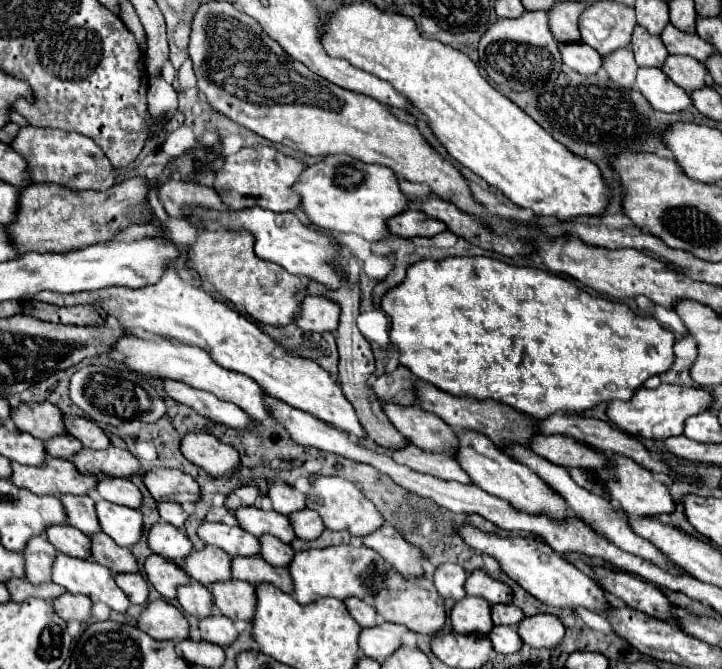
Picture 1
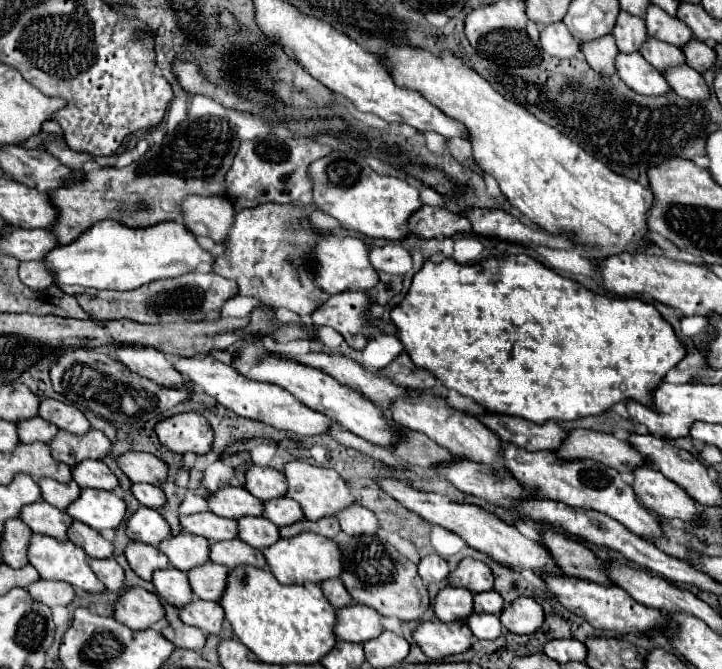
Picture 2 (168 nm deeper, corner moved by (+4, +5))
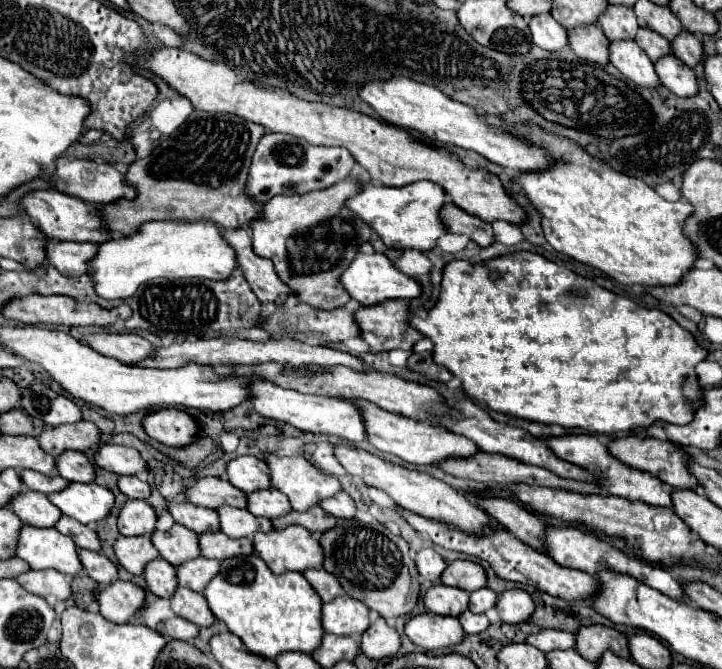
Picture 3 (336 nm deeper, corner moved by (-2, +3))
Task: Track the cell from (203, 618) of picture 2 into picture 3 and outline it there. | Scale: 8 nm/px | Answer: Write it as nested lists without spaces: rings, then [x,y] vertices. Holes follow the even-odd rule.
[[[175,589],[171,597],[171,609],[175,615],[199,625],[199,627],[209,627],[215,621],[215,615],[207,609],[207,603],[203,601],[201,593],[195,593],[191,589]]]

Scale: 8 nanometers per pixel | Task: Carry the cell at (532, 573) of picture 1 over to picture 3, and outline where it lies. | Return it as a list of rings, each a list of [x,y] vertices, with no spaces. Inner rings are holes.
[[[335,443],[333,451],[335,451],[337,461],[345,467],[345,471],[349,475],[361,477],[367,485],[383,489],[403,509],[409,509],[423,517],[431,517],[435,521],[443,521],[447,525],[455,525],[459,529],[463,529],[465,533],[483,533],[483,531],[487,531],[487,527],[499,527],[489,519],[487,513],[483,513],[483,509],[473,505],[465,495],[461,495],[459,491],[455,491],[441,479],[435,479],[435,477],[415,471],[415,469],[407,469],[403,465],[395,465],[353,443]]]

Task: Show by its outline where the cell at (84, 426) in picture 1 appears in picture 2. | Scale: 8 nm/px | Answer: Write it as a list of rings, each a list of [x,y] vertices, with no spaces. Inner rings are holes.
[[[55,399],[43,401],[39,415],[51,421],[53,425],[57,425],[61,431],[69,431],[73,435],[85,435],[91,429],[87,417],[77,407],[63,401],[55,401]]]

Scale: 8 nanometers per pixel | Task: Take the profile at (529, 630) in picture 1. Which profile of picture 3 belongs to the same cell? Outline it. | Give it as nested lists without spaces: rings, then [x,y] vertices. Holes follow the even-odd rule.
[[[509,589],[497,597],[495,609],[499,611],[503,623],[517,625],[527,621],[527,617],[531,617],[531,609],[535,609],[535,605],[529,593],[525,593],[523,589]]]

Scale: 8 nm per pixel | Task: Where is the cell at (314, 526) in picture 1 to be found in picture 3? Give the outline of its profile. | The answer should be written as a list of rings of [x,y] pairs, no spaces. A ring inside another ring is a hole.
[[[267,487],[267,489],[257,489],[253,493],[247,493],[247,511],[271,519],[289,513],[291,505],[287,505],[287,497],[283,497],[283,493],[279,493],[273,487]]]

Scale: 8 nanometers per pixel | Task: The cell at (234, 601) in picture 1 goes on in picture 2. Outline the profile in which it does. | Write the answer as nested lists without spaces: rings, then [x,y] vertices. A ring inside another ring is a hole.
[[[209,561],[201,567],[195,567],[187,575],[189,575],[191,589],[199,599],[215,601],[215,603],[219,603],[223,599],[225,589],[227,589],[227,577],[229,577],[227,567],[221,567],[221,565]]]

